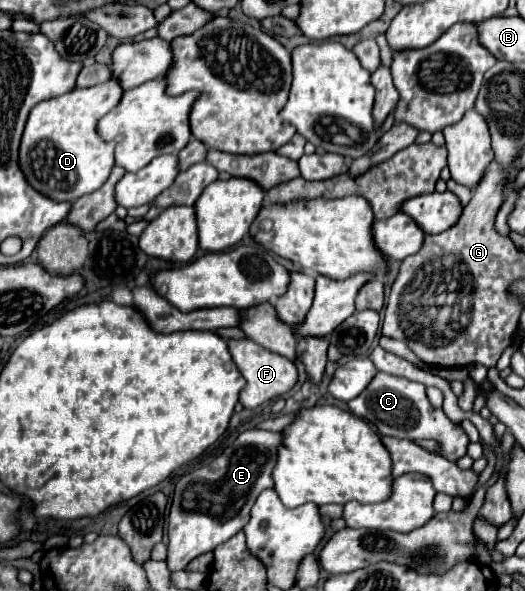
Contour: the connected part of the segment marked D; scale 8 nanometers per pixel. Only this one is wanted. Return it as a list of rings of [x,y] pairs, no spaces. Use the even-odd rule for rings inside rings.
[[[110,79],[106,85],[74,89],[62,97],[42,101],[30,111],[20,143],[20,165],[36,191],[54,201],[74,203],[106,183],[114,167],[114,145],[100,139],[96,125],[120,103],[122,93],[122,85]]]

